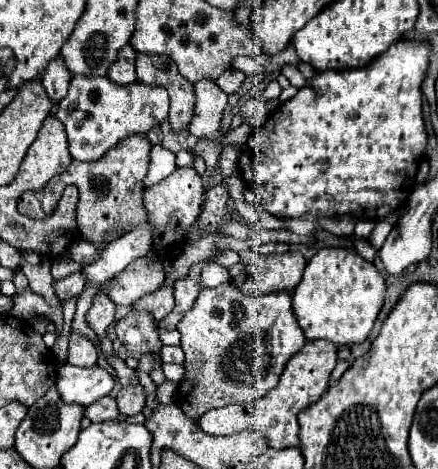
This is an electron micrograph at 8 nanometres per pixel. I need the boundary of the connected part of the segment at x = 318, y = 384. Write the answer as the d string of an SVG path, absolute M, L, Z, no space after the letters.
M308 342L298 356L294 356L286 368L284 374L280 376L280 382L274 390L268 392L266 398L254 402L254 404L232 404L232 406L222 406L222 408L212 408L206 410L206 414L198 420L198 426L206 434L220 434L220 436L230 436L238 434L242 430L256 430L258 434L266 436L270 448L290 448L298 446L298 412L314 404L328 388L330 372L336 366L336 346L326 344L326 342Z

